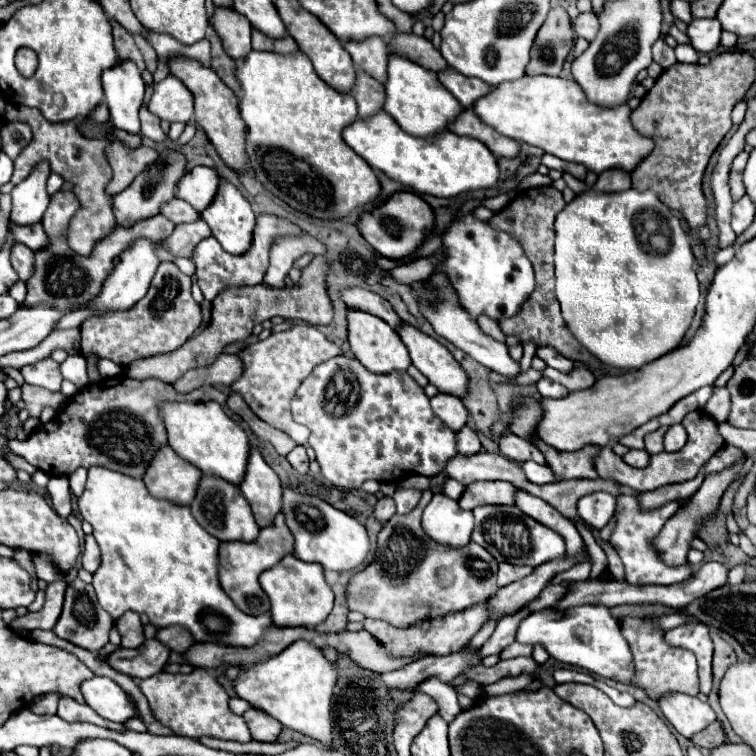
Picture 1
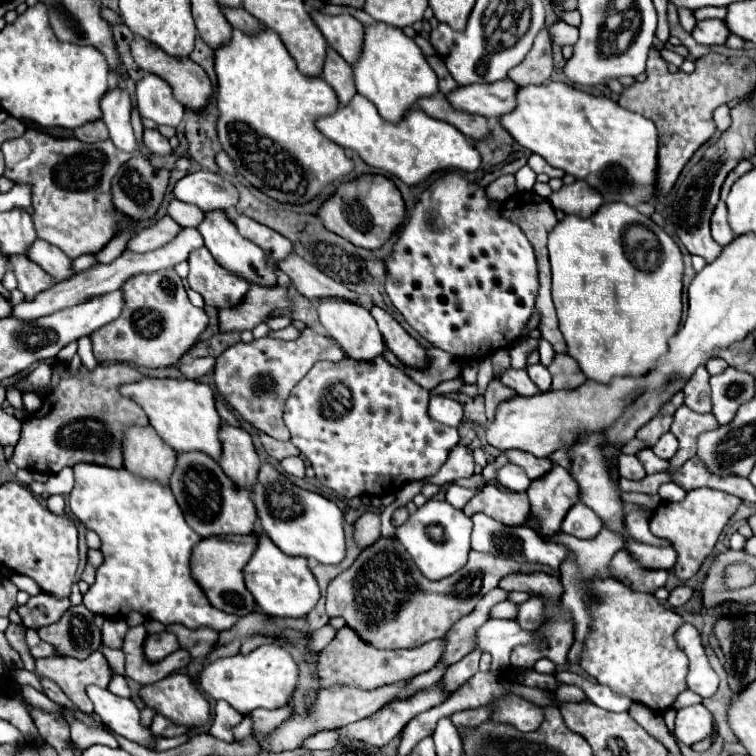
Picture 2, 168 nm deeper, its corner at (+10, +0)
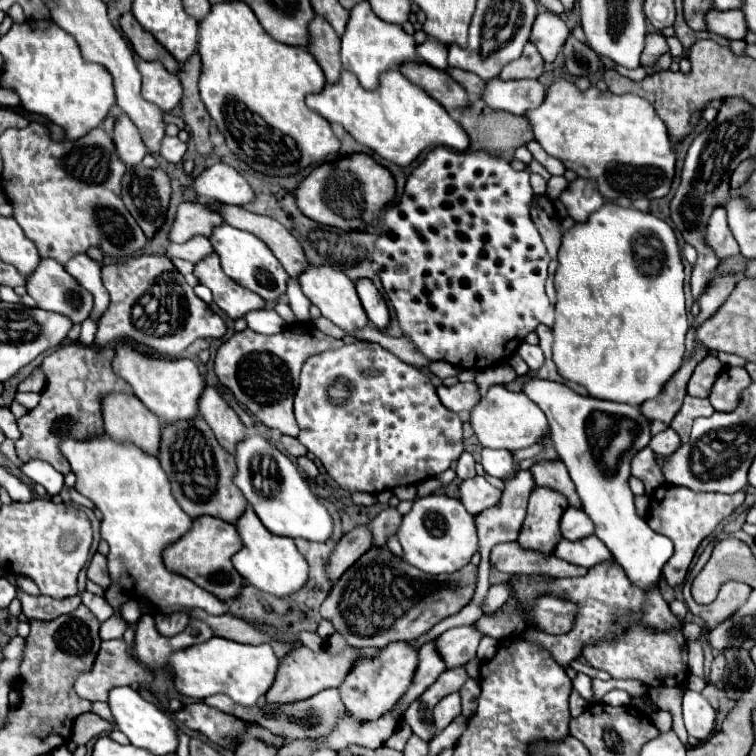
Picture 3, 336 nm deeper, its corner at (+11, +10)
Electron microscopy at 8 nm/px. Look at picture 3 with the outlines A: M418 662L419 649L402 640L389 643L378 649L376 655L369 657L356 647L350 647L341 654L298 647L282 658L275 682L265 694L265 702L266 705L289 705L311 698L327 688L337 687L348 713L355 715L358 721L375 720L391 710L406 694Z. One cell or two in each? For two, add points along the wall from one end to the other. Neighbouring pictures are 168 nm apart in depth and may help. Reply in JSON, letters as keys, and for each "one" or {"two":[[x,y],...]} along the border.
{"A":{"two":[[361,653],[347,669],[338,687]]}}

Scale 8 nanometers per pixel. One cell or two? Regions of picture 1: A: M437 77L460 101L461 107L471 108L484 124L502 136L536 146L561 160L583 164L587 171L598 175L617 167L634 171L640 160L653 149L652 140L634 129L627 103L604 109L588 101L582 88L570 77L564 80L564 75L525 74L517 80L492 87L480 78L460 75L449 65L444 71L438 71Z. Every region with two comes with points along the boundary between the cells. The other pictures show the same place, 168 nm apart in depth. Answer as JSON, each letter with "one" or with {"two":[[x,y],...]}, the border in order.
{"A":{"two":[[493,87],[482,95],[471,107]]}}

